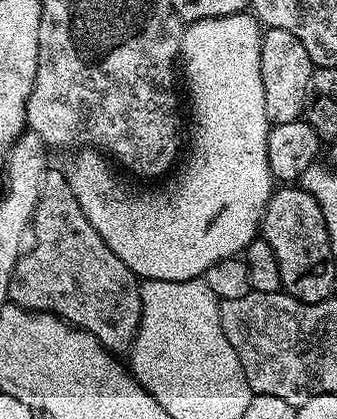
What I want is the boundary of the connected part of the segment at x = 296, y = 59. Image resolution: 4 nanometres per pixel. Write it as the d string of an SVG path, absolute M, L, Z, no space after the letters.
M281 29L263 30L260 38L260 66L262 67L262 95L266 95L266 119L272 125L294 123L304 116L304 104L310 87L314 62L298 35Z

